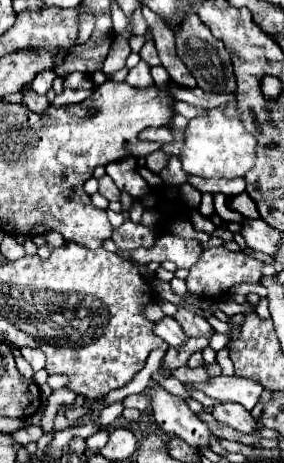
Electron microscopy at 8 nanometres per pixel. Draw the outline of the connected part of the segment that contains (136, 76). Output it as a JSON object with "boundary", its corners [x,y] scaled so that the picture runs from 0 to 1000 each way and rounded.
{"boundary":[[[493,132],[472,149],[458,149],[458,158],[451,158],[451,166],[444,166],[444,179],[451,179],[458,188],[479,188],[479,192],[542,184],[542,175],[535,175],[535,166],[528,166],[528,145],[521,145],[507,132]]]}

